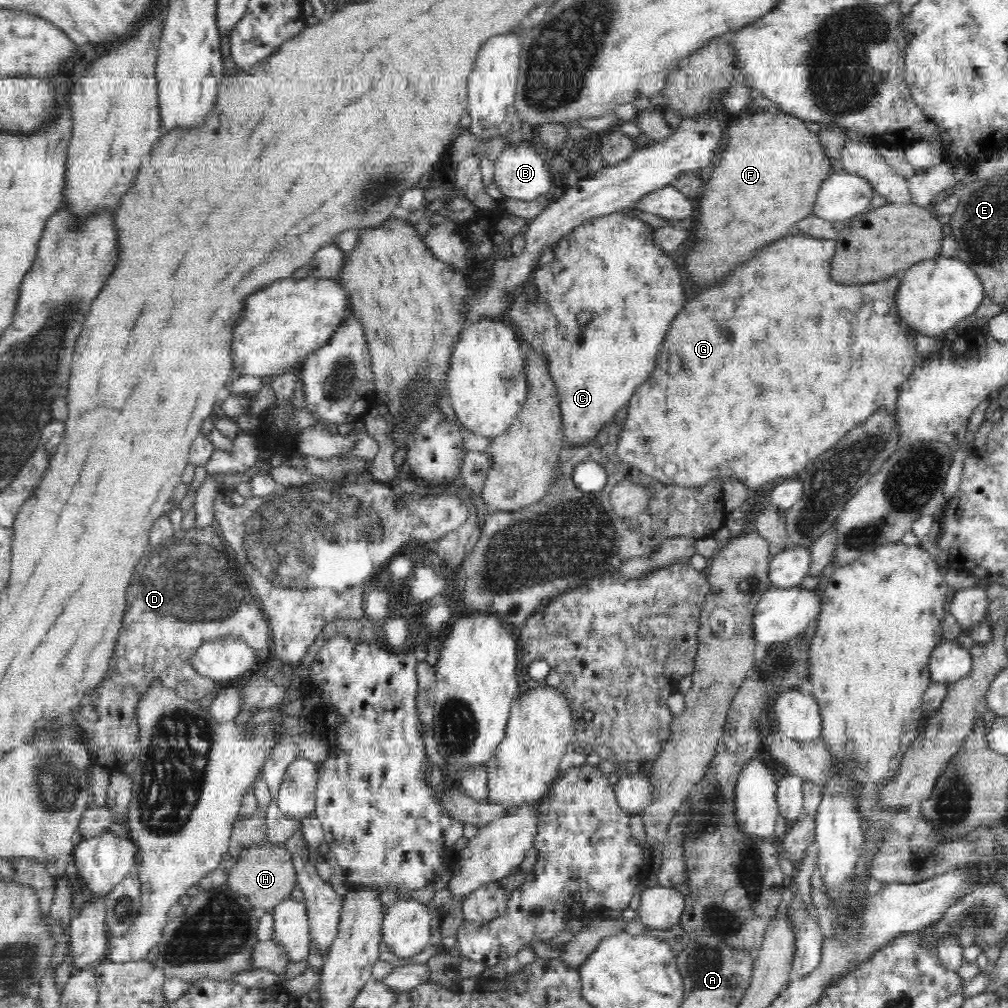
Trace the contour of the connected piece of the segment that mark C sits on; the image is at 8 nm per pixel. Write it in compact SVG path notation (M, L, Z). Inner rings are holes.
M621 212L604 214L584 221L581 226L573 228L566 236L563 236L556 244L551 246L550 249L555 252L554 260L550 263L539 265L532 276L531 286L534 287L534 294L529 296L526 291L523 291L514 299L512 306L510 306L504 316L505 321L510 322L512 329L514 329L518 344L521 347L527 345L533 346L533 348L543 348L549 358L550 374L555 382L559 398L564 450L582 450L586 446L592 446L594 440L601 434L601 430L608 422L614 420L614 414L620 408L628 405L637 386L642 384L648 378L648 375L652 373L654 360L664 339L664 334L668 329L668 324L670 324L678 310L682 308L682 304L684 304L684 288L682 288L682 282L680 282L680 271L678 271L674 261L652 245L650 229L643 222L637 221L635 218L624 215ZM580 312L590 312L590 322L586 326L578 324Z

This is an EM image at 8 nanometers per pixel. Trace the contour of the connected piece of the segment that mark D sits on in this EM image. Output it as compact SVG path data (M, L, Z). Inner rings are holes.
M210 522L195 524L188 530L178 529L162 542L162 546L149 544L144 549L126 590L121 633L113 648L109 672L98 682L90 702L83 708L77 708L79 723L85 732L83 745L88 749L93 765L107 768L113 773L138 756L140 745L134 709L142 690L154 678L159 678L164 686L175 688L186 699L200 701L209 692L214 693L216 681L200 674L193 665L198 648L205 642L222 634L238 634L258 652L266 653L271 649L267 618L257 604L256 590L250 582L246 582L246 574L242 574L242 566L238 566L238 554L234 554L234 548L229 544Z

